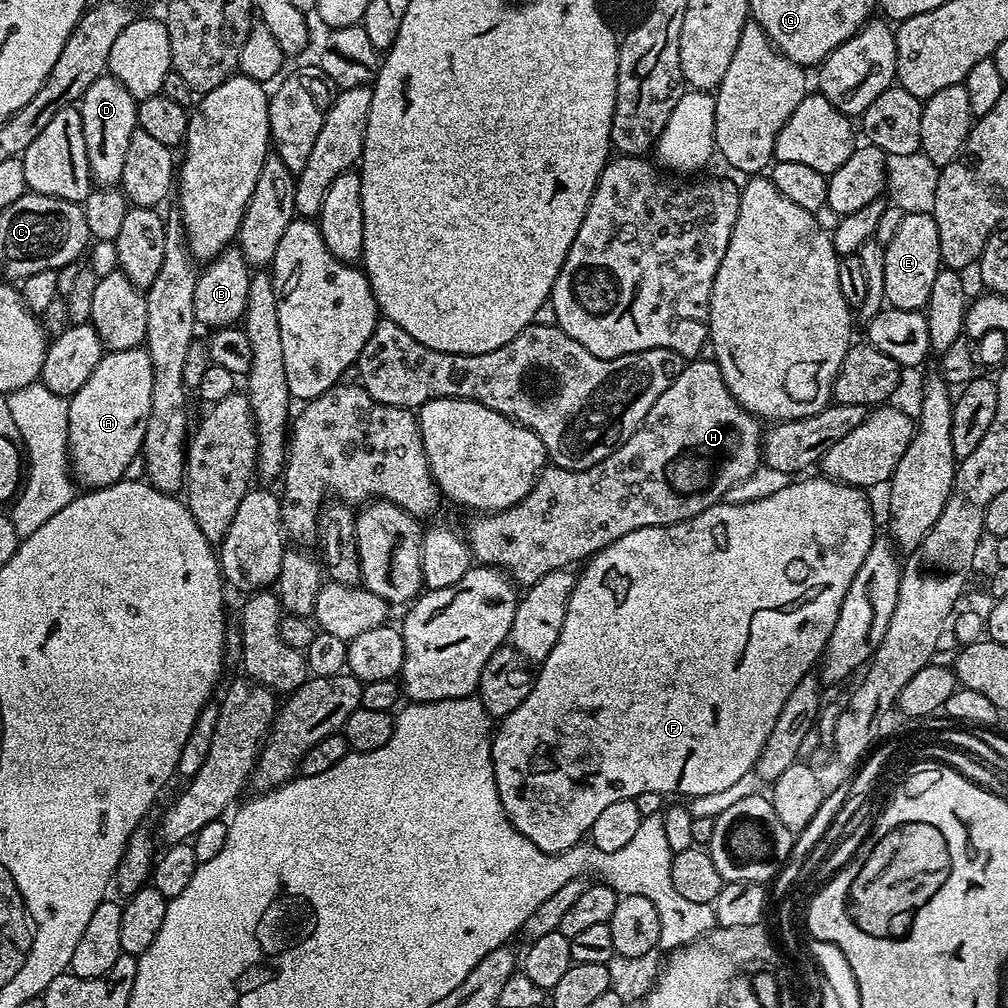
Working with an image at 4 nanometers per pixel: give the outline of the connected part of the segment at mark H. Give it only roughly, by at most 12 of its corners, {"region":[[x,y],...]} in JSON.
{"region":[[715,359],[638,430],[477,515],[475,563],[517,585],[721,503],[761,421]]}

